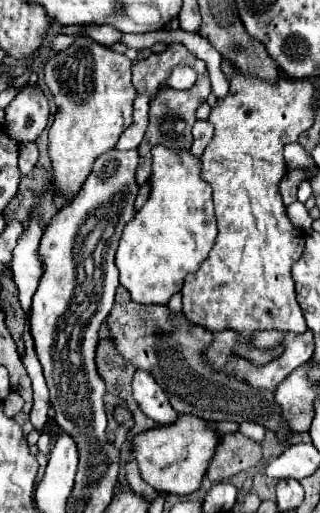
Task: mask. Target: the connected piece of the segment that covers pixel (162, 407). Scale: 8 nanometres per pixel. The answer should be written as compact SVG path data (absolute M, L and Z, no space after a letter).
M137 371L133 377L133 397L147 417L159 425L169 425L177 419L177 413L171 409L165 391L157 385L151 373Z

